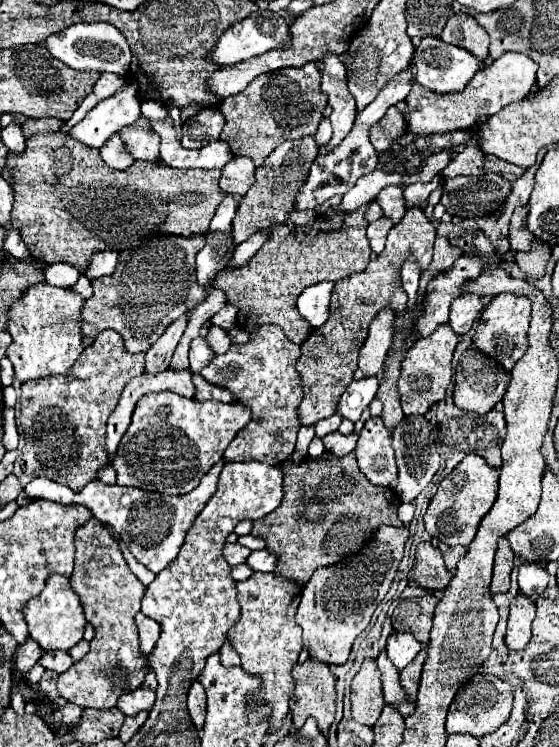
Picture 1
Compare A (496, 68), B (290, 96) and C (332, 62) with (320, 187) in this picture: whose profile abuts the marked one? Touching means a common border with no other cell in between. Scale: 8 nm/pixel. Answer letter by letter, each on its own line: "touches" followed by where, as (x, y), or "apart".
A: touches (409, 90)
B: apart
C: touches (345, 136)

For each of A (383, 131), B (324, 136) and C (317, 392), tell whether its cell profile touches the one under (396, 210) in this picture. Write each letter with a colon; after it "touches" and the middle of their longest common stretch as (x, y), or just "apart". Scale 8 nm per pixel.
A: apart
B: apart
C: touches (402, 217)

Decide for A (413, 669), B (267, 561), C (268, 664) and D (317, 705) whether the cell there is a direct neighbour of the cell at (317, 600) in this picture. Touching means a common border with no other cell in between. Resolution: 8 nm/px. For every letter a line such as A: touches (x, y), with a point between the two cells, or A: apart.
A: apart
B: apart
C: touches (295, 618)
D: touches (320, 661)

